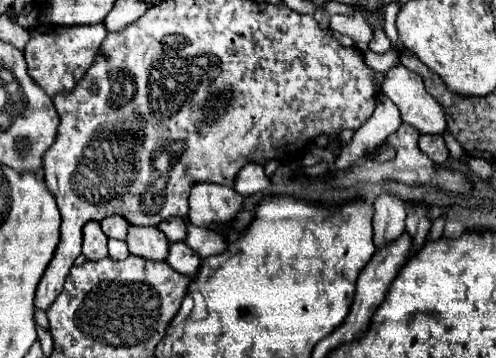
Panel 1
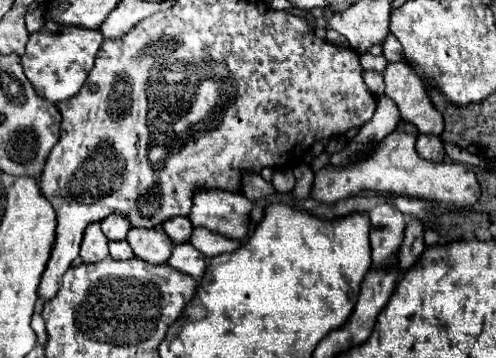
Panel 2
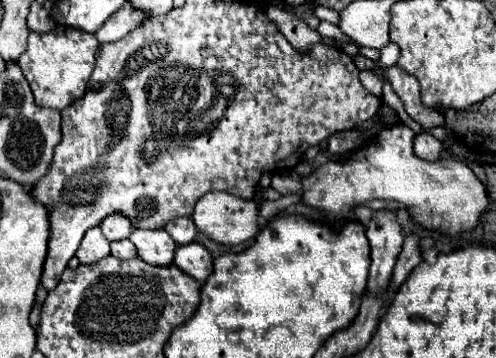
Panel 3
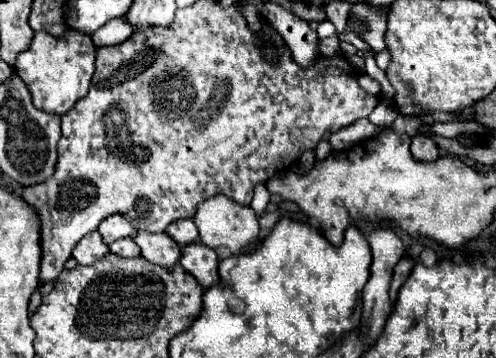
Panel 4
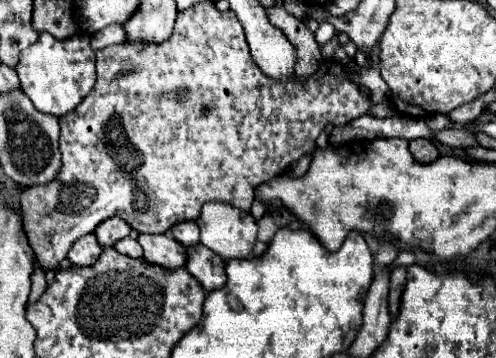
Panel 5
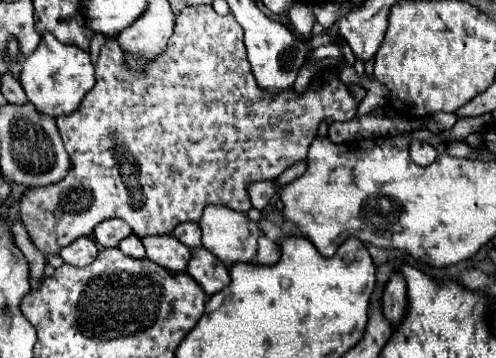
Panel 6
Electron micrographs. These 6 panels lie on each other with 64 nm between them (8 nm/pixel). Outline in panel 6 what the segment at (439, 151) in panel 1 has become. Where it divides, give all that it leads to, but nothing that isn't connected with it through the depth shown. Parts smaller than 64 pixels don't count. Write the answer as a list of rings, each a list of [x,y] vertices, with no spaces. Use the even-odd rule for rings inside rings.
[[[420,140],[410,142],[410,158],[412,158],[412,162],[416,162],[420,166],[428,166],[428,164],[432,164],[432,160],[436,160],[436,156],[438,156],[438,152],[436,152],[436,148],[432,144],[420,142]]]

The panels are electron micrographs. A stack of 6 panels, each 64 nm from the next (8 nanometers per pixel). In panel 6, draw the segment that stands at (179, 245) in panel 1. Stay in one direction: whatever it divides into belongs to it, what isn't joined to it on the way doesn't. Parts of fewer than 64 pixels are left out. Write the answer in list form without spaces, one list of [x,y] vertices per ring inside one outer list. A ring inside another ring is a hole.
[[[194,248],[186,272],[202,286],[208,296],[214,296],[230,284],[230,272],[226,264],[220,264],[206,248]]]

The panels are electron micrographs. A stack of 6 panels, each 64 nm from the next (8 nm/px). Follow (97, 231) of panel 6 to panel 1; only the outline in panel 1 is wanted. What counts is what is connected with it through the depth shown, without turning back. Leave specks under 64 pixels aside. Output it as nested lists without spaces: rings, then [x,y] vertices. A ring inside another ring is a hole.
[[[106,216],[102,222],[102,232],[108,236],[108,238],[116,238],[116,240],[126,240],[126,232],[130,228],[128,220],[124,220],[124,216]]]

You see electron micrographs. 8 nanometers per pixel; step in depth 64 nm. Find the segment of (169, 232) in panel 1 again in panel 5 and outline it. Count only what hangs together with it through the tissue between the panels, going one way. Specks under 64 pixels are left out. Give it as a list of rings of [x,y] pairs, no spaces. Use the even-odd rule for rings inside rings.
[[[180,222],[180,224],[176,224],[172,228],[172,236],[180,244],[184,244],[186,248],[200,242],[200,230],[198,230],[198,224],[196,222]]]

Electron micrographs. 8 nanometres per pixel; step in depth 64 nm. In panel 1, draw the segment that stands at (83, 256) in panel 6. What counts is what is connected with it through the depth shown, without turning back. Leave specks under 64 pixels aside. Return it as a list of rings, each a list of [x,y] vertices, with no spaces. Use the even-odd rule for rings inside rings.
[[[88,222],[84,226],[84,242],[82,242],[82,254],[86,256],[86,260],[100,260],[108,256],[108,248],[106,248],[108,238],[104,236],[102,228],[98,222]]]

